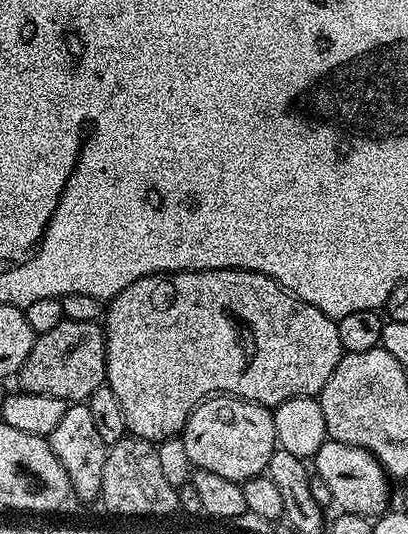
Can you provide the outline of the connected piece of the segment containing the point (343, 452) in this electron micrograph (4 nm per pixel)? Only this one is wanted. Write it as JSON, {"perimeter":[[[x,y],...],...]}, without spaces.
{"perimeter":[[[327,440],[320,444],[320,452],[314,454],[312,470],[316,477],[328,484],[333,505],[339,511],[363,516],[381,516],[387,513],[391,479],[376,456],[369,454],[364,448]]]}

